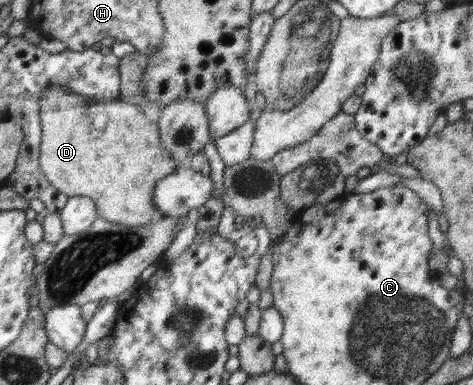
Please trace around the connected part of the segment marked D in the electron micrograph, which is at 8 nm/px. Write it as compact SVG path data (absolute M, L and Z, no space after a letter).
M62 86L45 87L38 105L42 124L40 145L40 168L46 180L68 198L85 196L96 204L97 214L106 221L127 226L141 226L165 217L154 207L154 187L163 177L169 176L180 166L160 144L157 123L150 122L144 114L144 105L139 100L95 102L94 105L78 103L78 94Z

